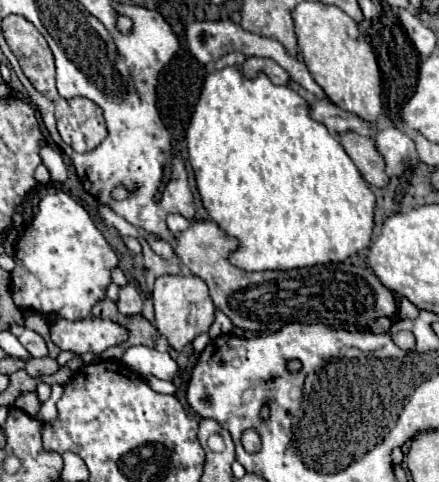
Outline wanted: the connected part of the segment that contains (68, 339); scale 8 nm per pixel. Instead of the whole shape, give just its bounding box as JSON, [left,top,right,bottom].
[50,316,128,354]

